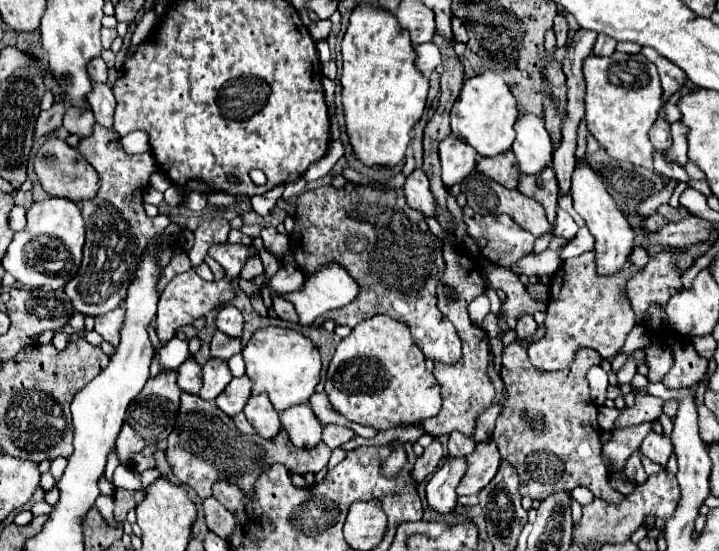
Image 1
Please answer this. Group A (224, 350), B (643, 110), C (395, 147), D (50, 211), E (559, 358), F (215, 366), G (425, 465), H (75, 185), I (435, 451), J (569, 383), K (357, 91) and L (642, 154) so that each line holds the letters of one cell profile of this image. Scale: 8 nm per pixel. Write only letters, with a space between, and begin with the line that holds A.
A
B L
C K
D
E
F
G I
H
J

